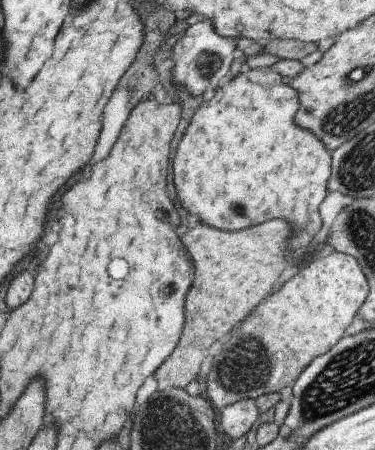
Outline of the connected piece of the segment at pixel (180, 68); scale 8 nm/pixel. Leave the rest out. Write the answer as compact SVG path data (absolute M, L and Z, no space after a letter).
M199 22L188 28L185 35L177 44L173 44L173 54L177 56L177 62L169 76L174 75L174 84L182 84L191 95L201 97L205 90L211 86L215 90L228 80L231 64L238 53L236 39L223 37L215 30L209 30L211 22Z

